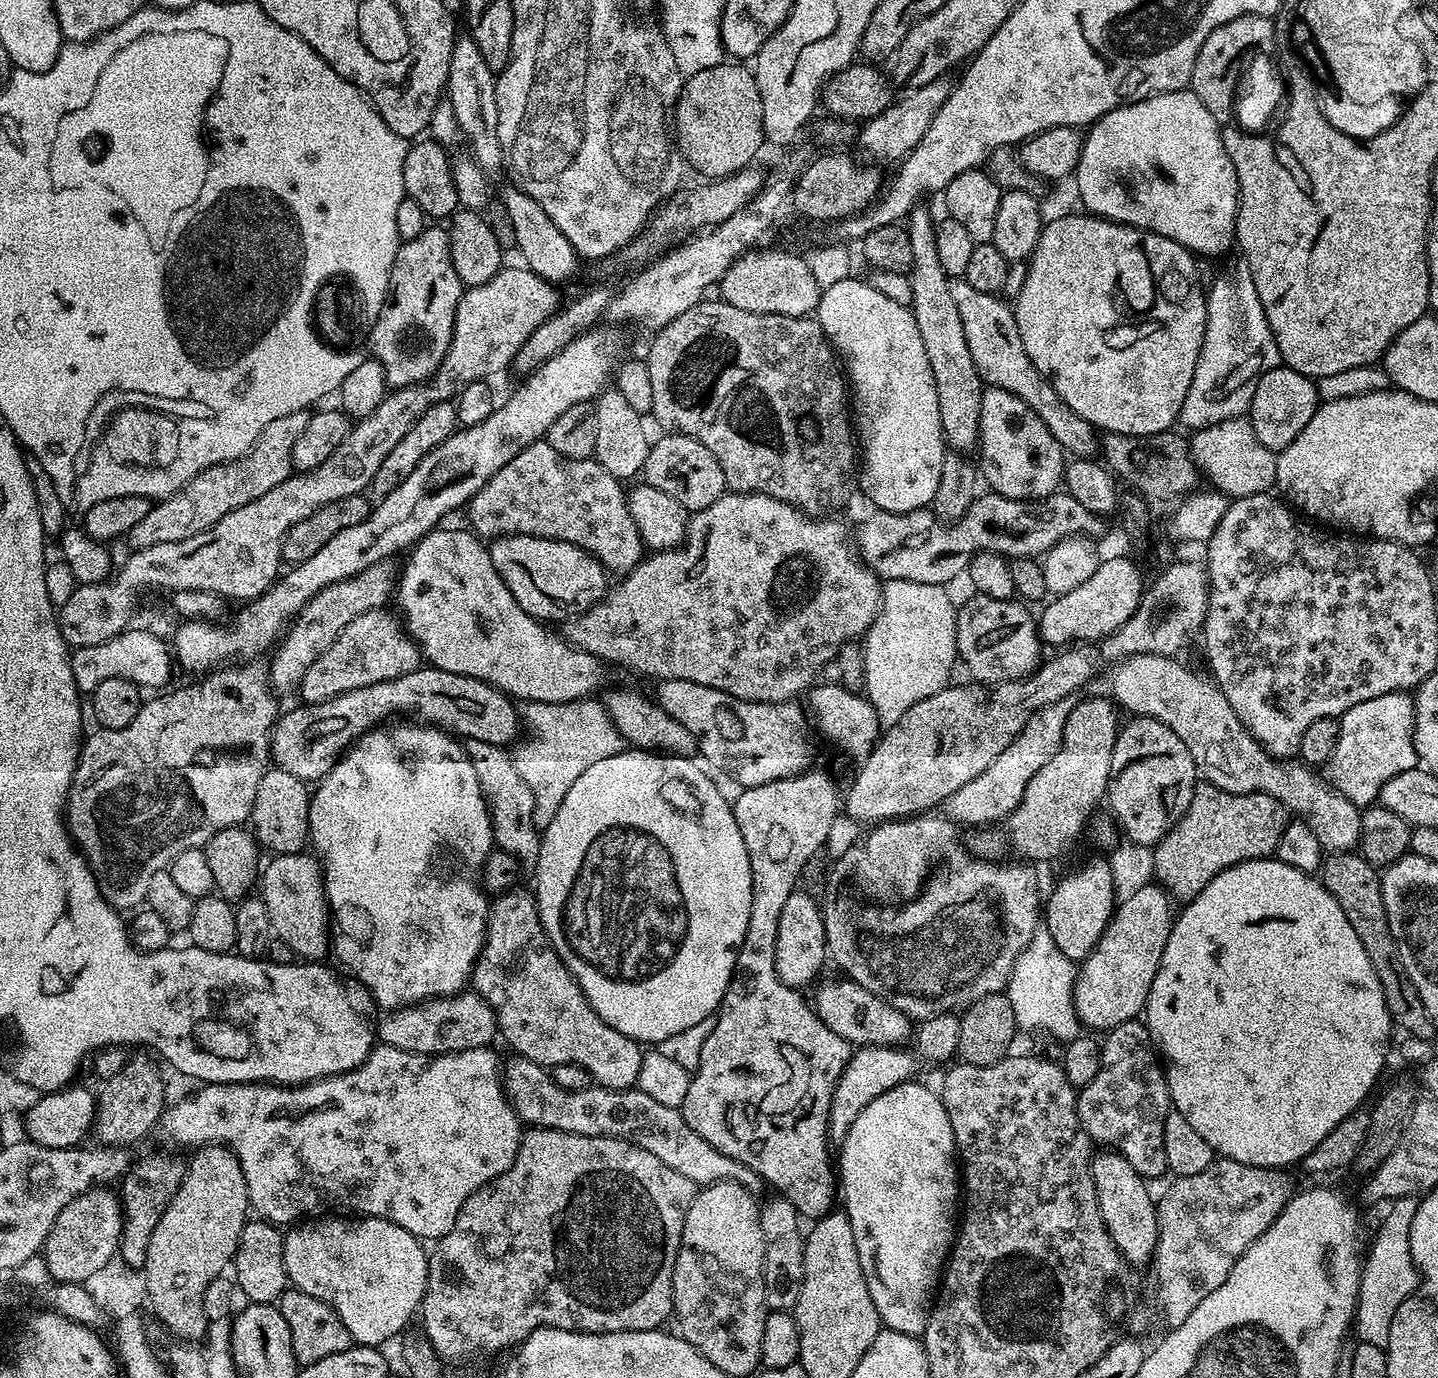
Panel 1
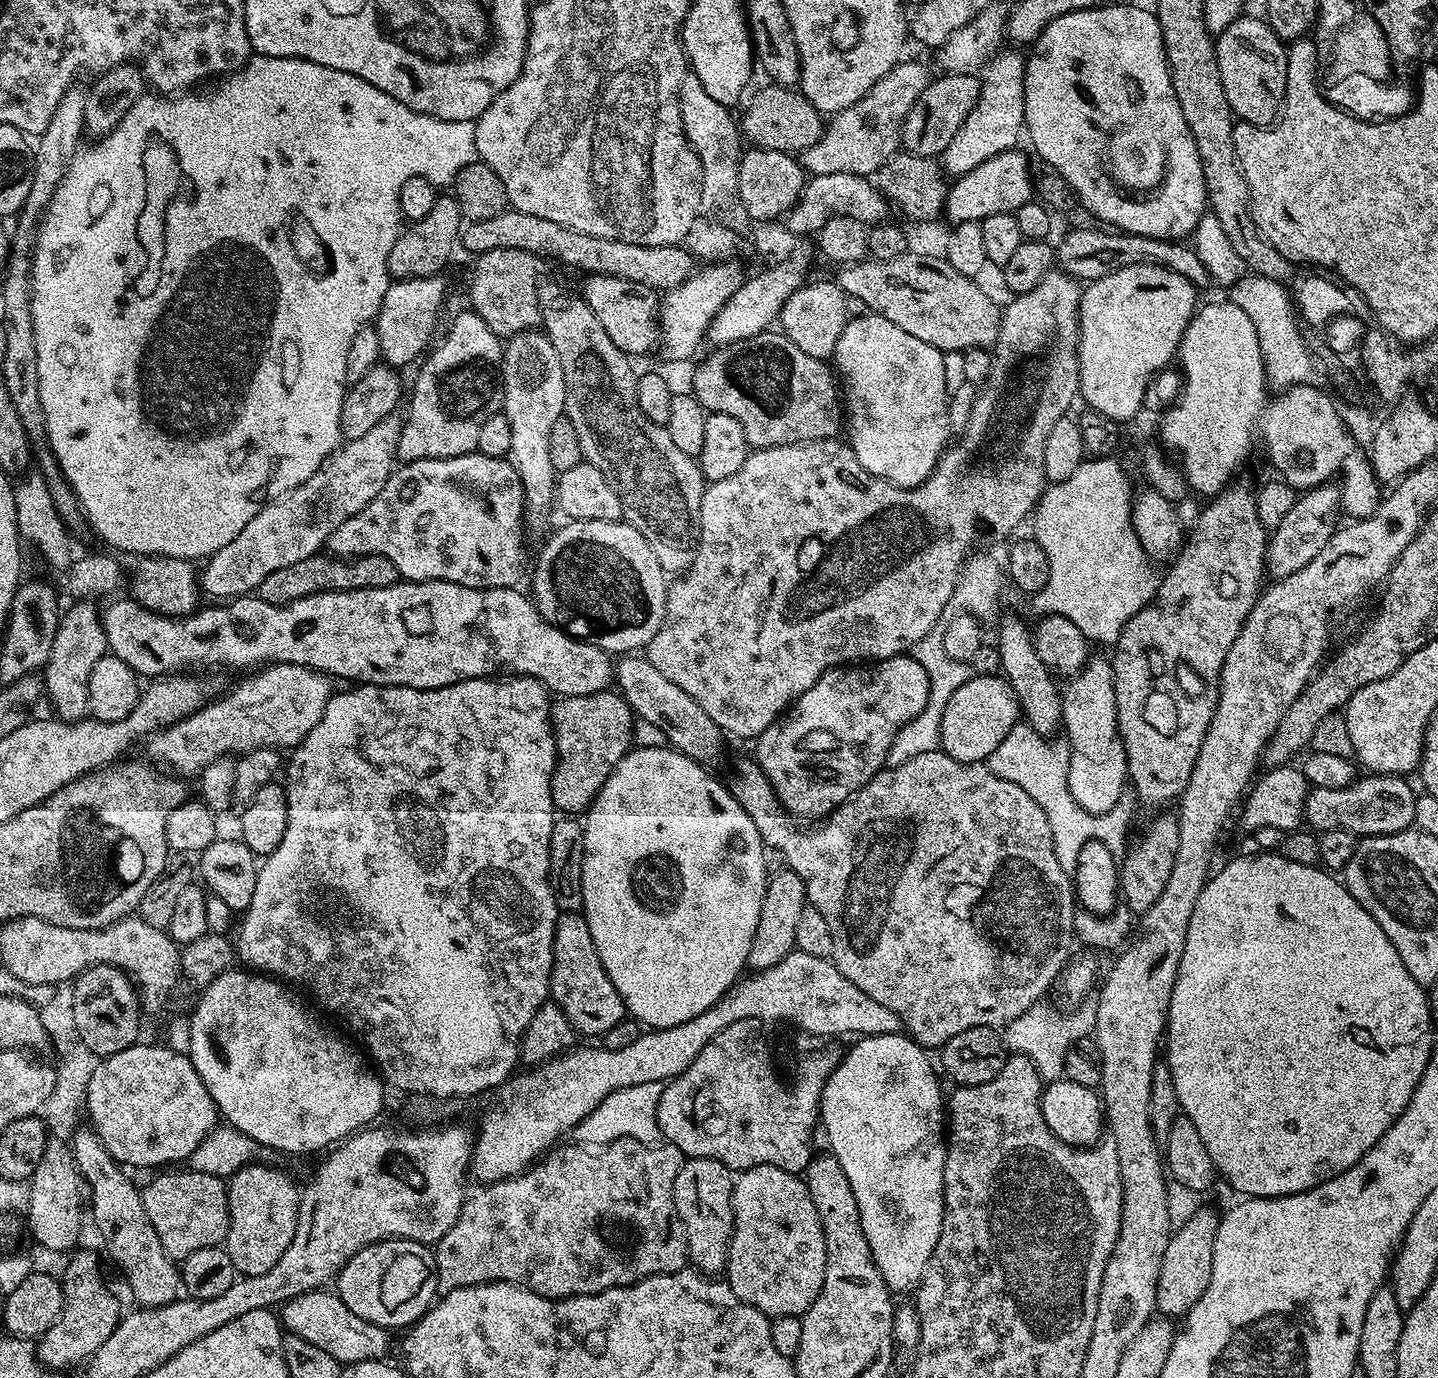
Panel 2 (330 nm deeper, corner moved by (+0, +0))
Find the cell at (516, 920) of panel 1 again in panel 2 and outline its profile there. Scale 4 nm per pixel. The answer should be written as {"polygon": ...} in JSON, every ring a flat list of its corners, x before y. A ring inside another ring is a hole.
{"polygon":[[561,912,556,920,554,958,548,990,550,1000,565,1012,566,1018,581,1037,603,1037,610,1026,618,1026,618,1022,626,1018,622,998,618,990,614,990,614,982,610,982,602,966,602,958,598,958,598,946,594,946,594,938,590,938,590,926,586,926,586,918,580,912]]}

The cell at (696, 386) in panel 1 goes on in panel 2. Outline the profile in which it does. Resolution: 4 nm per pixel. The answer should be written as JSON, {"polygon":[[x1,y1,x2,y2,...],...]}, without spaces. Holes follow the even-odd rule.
{"polygon":[[776,330,759,332,754,338,712,350,697,366,690,391,709,413,730,414,730,418,738,418,738,422,742,422,742,430,746,430,746,442,752,450,831,440,842,432,842,396,833,369,825,361,810,358,810,354,798,350,794,342]]}

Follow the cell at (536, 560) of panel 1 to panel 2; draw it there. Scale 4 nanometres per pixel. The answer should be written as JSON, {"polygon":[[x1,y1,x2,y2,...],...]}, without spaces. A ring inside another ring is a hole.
{"polygon":[[568,520,545,542,544,549,537,556,530,596,542,619,547,620,556,628,561,628,573,640,585,640,588,644,593,644,596,648,609,654,636,654,647,649,654,634,658,634,658,630,664,624,668,586,669,581,666,579,666,573,662,570,658,558,654,558,654,550,650,550,650,542,646,542,646,538,642,538,642,534,633,524,620,520]]}

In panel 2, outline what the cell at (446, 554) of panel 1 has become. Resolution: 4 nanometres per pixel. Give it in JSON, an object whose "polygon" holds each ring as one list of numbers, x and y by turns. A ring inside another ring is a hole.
{"polygon":[[417,580,415,582,401,582,394,586,386,586,385,588,363,588,362,590,350,590,349,592,319,592,313,596,307,596,306,598,298,598,298,602,293,604,286,604,283,606,277,606,261,600,259,595,249,594,247,596,237,596,227,602,221,603,220,608,204,608,201,607,195,612,191,612,189,616,163,616,157,612,151,612,150,609,144,608,142,605,136,603,131,598,125,598,120,600,117,604,112,604,107,609,106,607,102,612,102,619,104,622,104,629,106,630,106,638,108,639,108,651,111,655,122,658,122,662,126,662,126,666,130,666,137,674,144,678,159,678,169,674,176,674,184,670,200,670,196,668,252,668,248,670,256,670,261,666,267,666,270,664,297,664,298,666,306,666,312,668,316,672,323,672,325,676,329,678,335,678,335,676,341,676,344,680,352,680,348,682,355,682,360,686,383,686,386,688,445,688,451,684,457,684,463,680,483,680,485,678,495,677,497,674,511,674,513,676,533,676,535,680,540,680,544,683,545,688,548,689,549,693,555,694,557,697,563,698,565,696,581,696,582,694,594,694,595,692,605,691,613,683,614,680,614,664,610,659,609,653,602,651,600,648,596,648,593,644,588,644,585,640,573,640,572,637,567,636,561,628,554,627,553,624,549,624,547,620,542,619,539,612,536,611,535,603,527,595,524,596,520,593,520,590,516,588,467,588,466,586,458,586,454,582,446,582,445,580]]}

